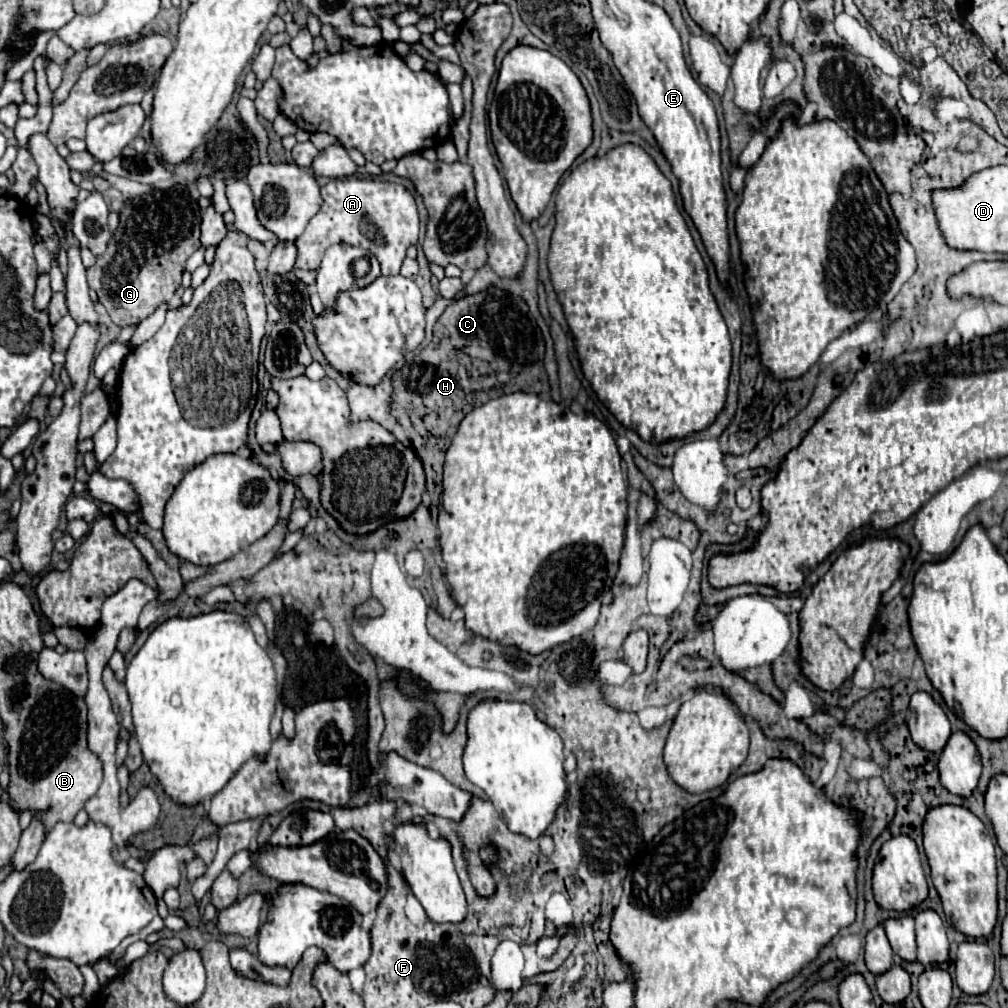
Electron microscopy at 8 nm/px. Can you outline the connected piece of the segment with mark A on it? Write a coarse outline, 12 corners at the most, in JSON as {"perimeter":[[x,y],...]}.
{"perimeter":[[382,178],[328,180],[296,240],[296,268],[326,248],[370,250],[396,276],[418,242],[412,192]]}

